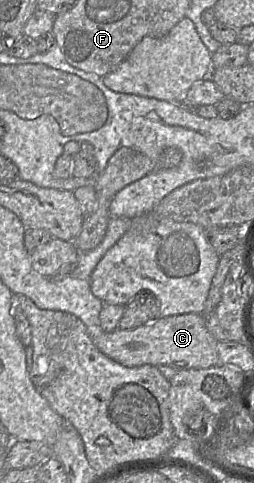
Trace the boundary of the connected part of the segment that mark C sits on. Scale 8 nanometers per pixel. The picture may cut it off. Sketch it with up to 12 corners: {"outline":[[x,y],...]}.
{"outline":[[203,314],[160,317],[134,329],[87,330],[126,367],[176,371],[219,363]]}

